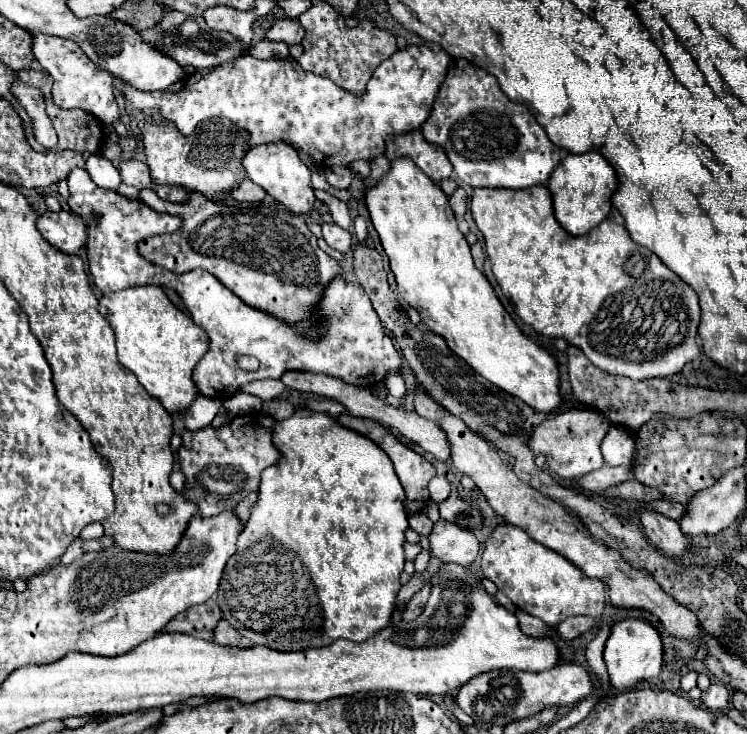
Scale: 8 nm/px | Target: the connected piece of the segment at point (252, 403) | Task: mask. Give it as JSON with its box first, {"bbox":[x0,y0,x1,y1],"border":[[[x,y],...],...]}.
{"bbox":[222,391,262,415],"border":[[[238,391],[236,395],[224,399],[224,401],[222,401],[222,407],[224,407],[230,415],[238,415],[238,413],[248,413],[248,411],[258,411],[258,409],[262,407],[262,399]]]}

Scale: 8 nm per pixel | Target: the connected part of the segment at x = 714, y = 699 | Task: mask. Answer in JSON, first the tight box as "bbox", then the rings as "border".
{"bbox":[702,683,730,711],"border":[[[712,683],[704,693],[702,693],[702,703],[712,709],[712,711],[722,711],[728,707],[730,701],[730,691],[722,683]]]}

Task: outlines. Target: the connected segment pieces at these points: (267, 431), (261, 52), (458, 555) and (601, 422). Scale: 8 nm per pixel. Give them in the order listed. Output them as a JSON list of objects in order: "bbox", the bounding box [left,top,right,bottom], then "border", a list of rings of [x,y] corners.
[{"bbox":[178,413,280,517],"border":[[[248,413],[232,417],[220,427],[208,425],[200,433],[182,433],[178,461],[186,483],[180,495],[198,505],[200,517],[234,511],[248,493],[258,491],[260,473],[280,459],[278,449],[272,445],[272,423],[274,419],[270,415]]]},{"bbox":[250,41,288,59],"border":[[[258,41],[250,53],[256,59],[286,59],[288,57],[288,47],[284,47],[282,43],[274,43],[274,41]]]},{"bbox":[430,521,478,567],"border":[[[436,521],[430,533],[432,555],[442,563],[456,563],[470,567],[478,555],[478,539],[468,531],[450,521]]]},{"bbox":[530,409,610,481],"border":[[[570,409],[566,413],[560,413],[556,417],[550,417],[536,425],[532,433],[530,447],[534,453],[544,453],[548,467],[562,479],[576,481],[580,477],[586,477],[588,473],[596,471],[598,465],[604,465],[602,453],[600,453],[600,441],[610,429],[610,421],[592,409]]]}]

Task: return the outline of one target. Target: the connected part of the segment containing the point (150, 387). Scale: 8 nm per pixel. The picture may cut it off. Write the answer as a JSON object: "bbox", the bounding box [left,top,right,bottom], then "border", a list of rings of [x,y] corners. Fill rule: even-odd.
{"bbox":[100,285,208,413],"border":[[[154,285],[108,293],[100,299],[100,311],[116,333],[120,363],[138,377],[150,395],[162,401],[168,413],[186,411],[198,395],[192,371],[208,351],[208,333],[178,309],[162,287]]]}

